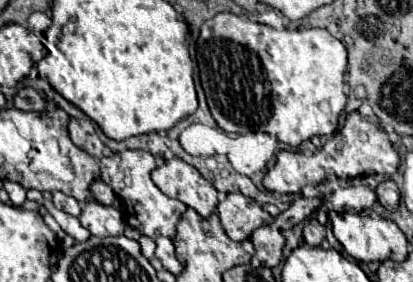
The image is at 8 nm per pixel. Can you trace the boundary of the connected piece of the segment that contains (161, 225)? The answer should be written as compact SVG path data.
M126 149L122 153L112 153L110 157L100 159L100 171L102 171L102 181L108 183L118 201L122 203L122 215L126 219L126 225L134 227L140 235L146 237L174 237L176 235L176 223L186 211L186 205L178 199L172 199L164 195L150 179L150 171L156 167L156 159L148 151L138 151L138 149Z

